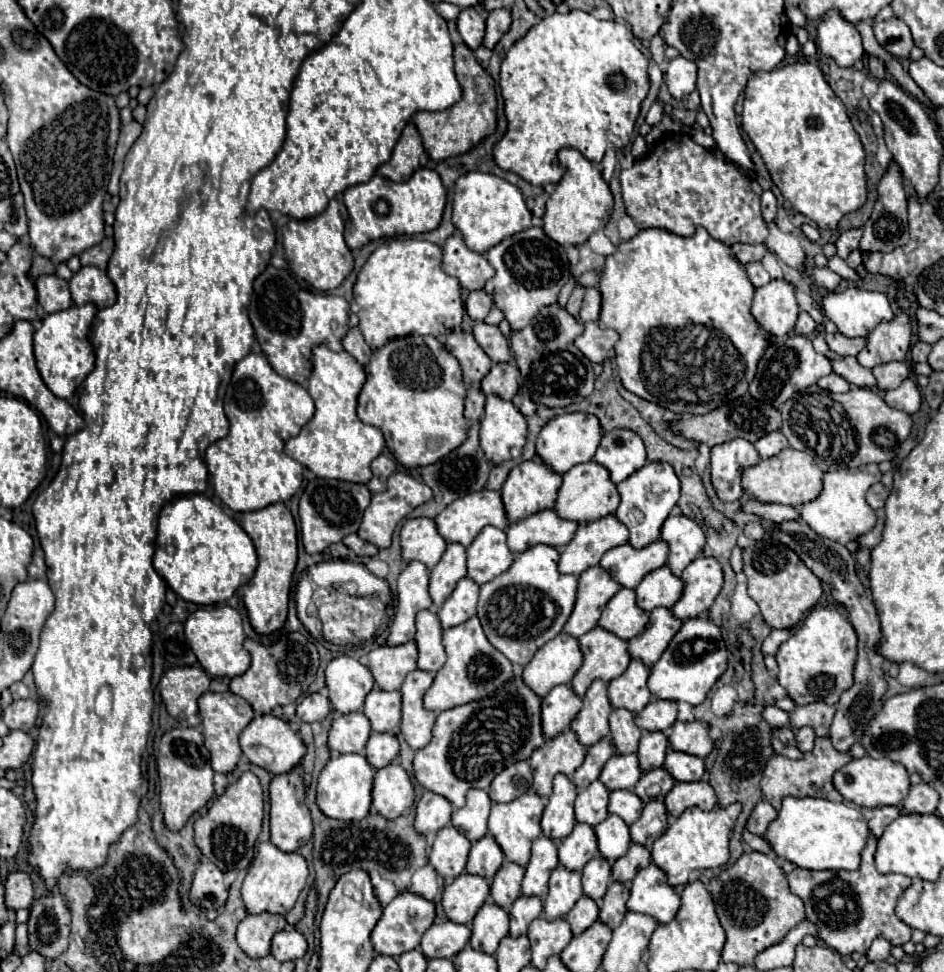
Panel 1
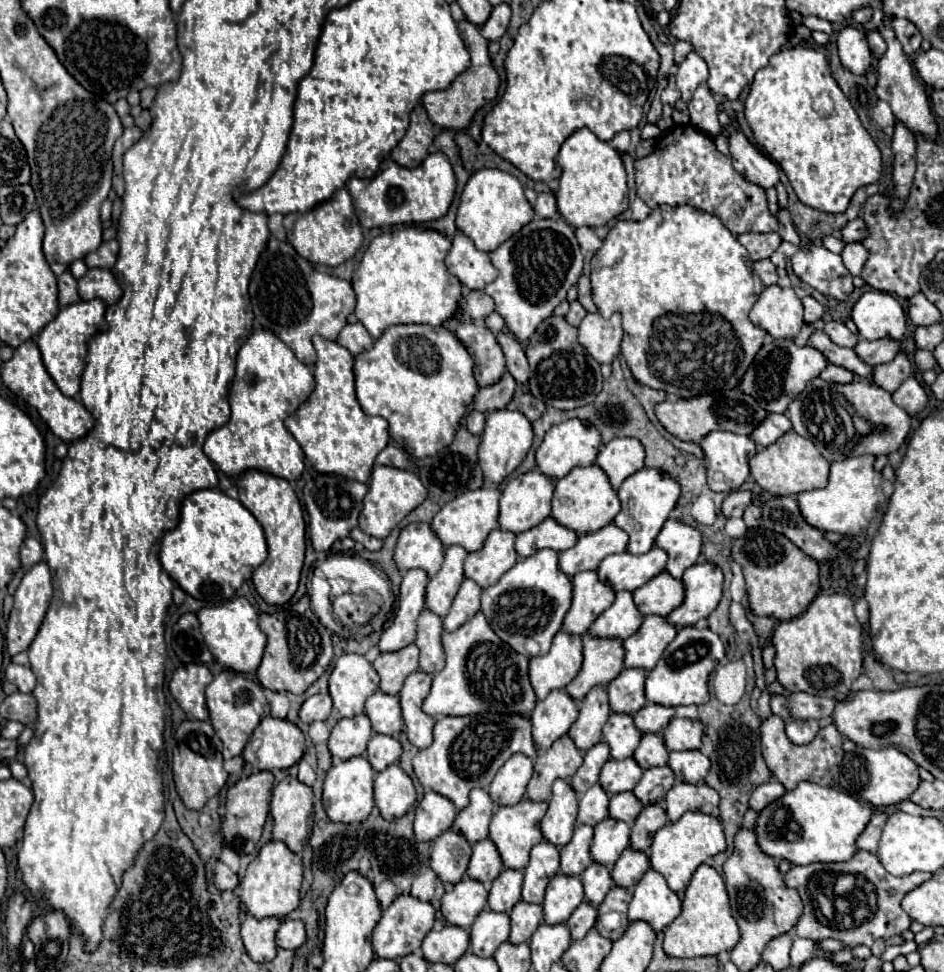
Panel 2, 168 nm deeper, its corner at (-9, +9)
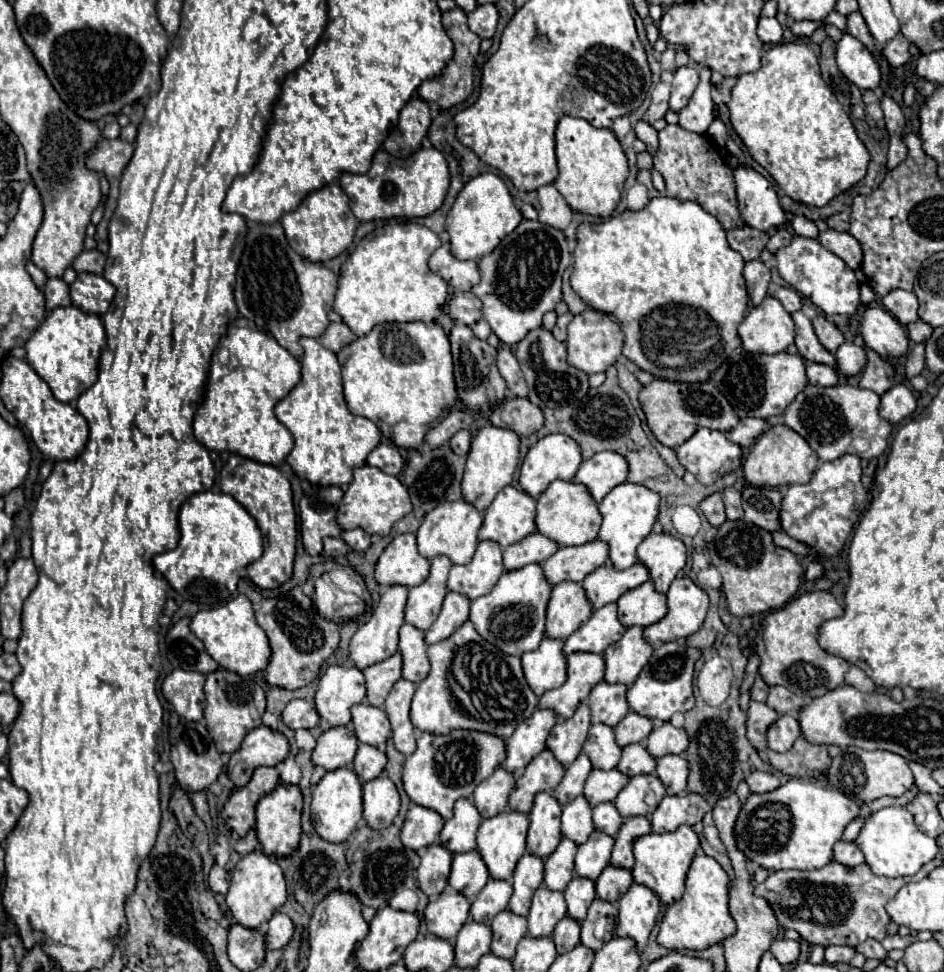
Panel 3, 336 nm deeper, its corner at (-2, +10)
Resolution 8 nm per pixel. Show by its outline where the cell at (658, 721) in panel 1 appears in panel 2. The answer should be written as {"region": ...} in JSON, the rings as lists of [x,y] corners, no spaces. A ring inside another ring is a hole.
{"region":[[[649,703],[643,709],[639,709],[639,713],[633,715],[633,721],[641,733],[663,733],[663,729],[669,725],[673,715],[675,715],[675,709]]]}

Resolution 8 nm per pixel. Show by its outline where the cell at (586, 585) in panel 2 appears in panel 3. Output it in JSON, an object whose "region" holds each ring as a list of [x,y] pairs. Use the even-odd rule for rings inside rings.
{"region":[[[560,582],[552,588],[546,612],[546,638],[566,640],[580,624],[588,622],[592,606],[584,594],[584,588],[576,582]]]}

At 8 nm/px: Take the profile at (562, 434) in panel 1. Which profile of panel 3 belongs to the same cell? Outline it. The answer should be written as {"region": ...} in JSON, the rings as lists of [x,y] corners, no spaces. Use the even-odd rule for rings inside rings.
{"region":[[[562,434],[544,436],[524,456],[524,462],[520,466],[520,488],[524,492],[528,492],[528,496],[538,498],[550,486],[550,482],[554,482],[554,480],[572,480],[578,466],[580,466],[580,462],[582,462],[580,448],[572,438],[562,436]]]}

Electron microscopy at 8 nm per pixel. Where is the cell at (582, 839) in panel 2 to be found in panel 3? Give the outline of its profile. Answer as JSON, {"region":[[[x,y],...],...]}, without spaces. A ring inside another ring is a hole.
{"region":[[[562,838],[554,854],[544,860],[544,884],[548,890],[564,890],[574,878],[574,854],[576,844],[568,838]]]}

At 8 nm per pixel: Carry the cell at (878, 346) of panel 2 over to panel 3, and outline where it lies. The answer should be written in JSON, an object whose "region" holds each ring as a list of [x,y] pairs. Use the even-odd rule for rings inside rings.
{"region":[[[844,342],[836,352],[836,372],[844,376],[856,376],[866,366],[866,350],[856,346],[854,342]]]}

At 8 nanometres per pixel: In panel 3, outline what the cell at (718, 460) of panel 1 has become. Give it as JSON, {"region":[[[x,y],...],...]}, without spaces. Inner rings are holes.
{"region":[[[698,428],[684,444],[676,448],[678,462],[702,484],[730,474],[742,464],[740,446],[732,444],[724,432]]]}

